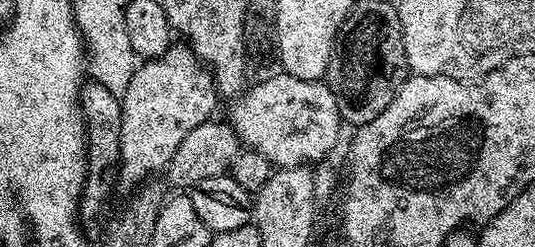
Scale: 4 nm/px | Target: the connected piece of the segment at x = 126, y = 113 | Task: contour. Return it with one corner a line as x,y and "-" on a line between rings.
175,43
160,57
144,60
136,68
121,100
123,114
118,184
134,190
167,169
185,135
212,120
214,113
211,112
221,97
215,87
215,76
199,56
186,44

